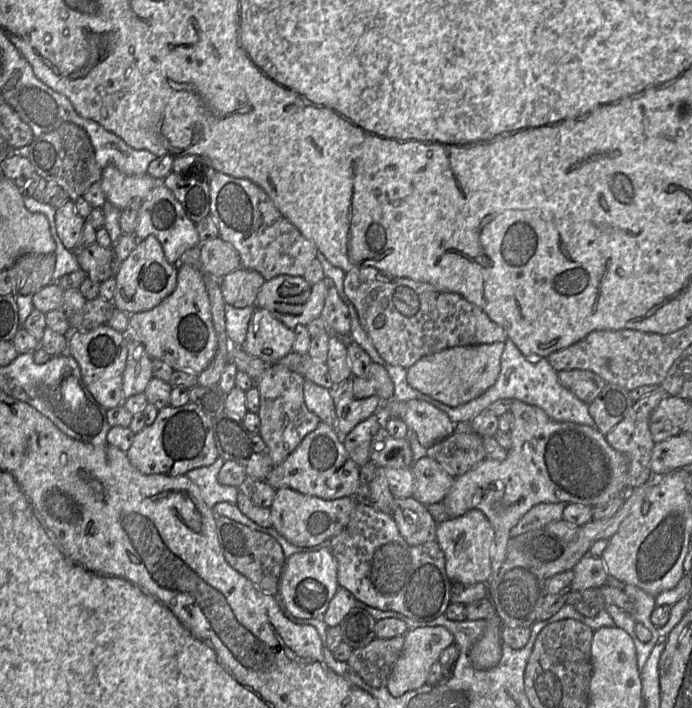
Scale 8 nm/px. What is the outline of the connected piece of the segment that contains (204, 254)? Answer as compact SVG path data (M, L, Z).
M215 238L199 244L200 270L217 278L241 267L241 259L236 249L221 238Z

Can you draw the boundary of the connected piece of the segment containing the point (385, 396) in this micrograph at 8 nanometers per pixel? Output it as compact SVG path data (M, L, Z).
M372 362L363 376L352 378L355 399L378 396L383 403L393 400L394 384L385 365Z

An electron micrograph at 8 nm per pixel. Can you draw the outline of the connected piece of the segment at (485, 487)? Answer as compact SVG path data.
M512 400L510 410L514 416L514 423L510 431L511 447L508 449L507 457L504 460L485 458L463 475L455 477L448 494L442 501L449 518L462 516L471 509L478 509L489 520L495 533L491 550L492 578L498 574L506 558L510 530L533 506L539 503L564 502L597 507L623 494L625 490L632 490L625 488L628 458L612 448L606 441L605 435L595 427L555 421L541 408L520 400Z

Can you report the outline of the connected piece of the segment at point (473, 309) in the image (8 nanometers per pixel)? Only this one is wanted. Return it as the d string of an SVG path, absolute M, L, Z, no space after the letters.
M354 268L346 272L343 290L354 305L361 327L386 365L411 367L421 358L458 346L505 342L506 331L478 306L459 294L437 290L431 284L386 275L376 268Z

